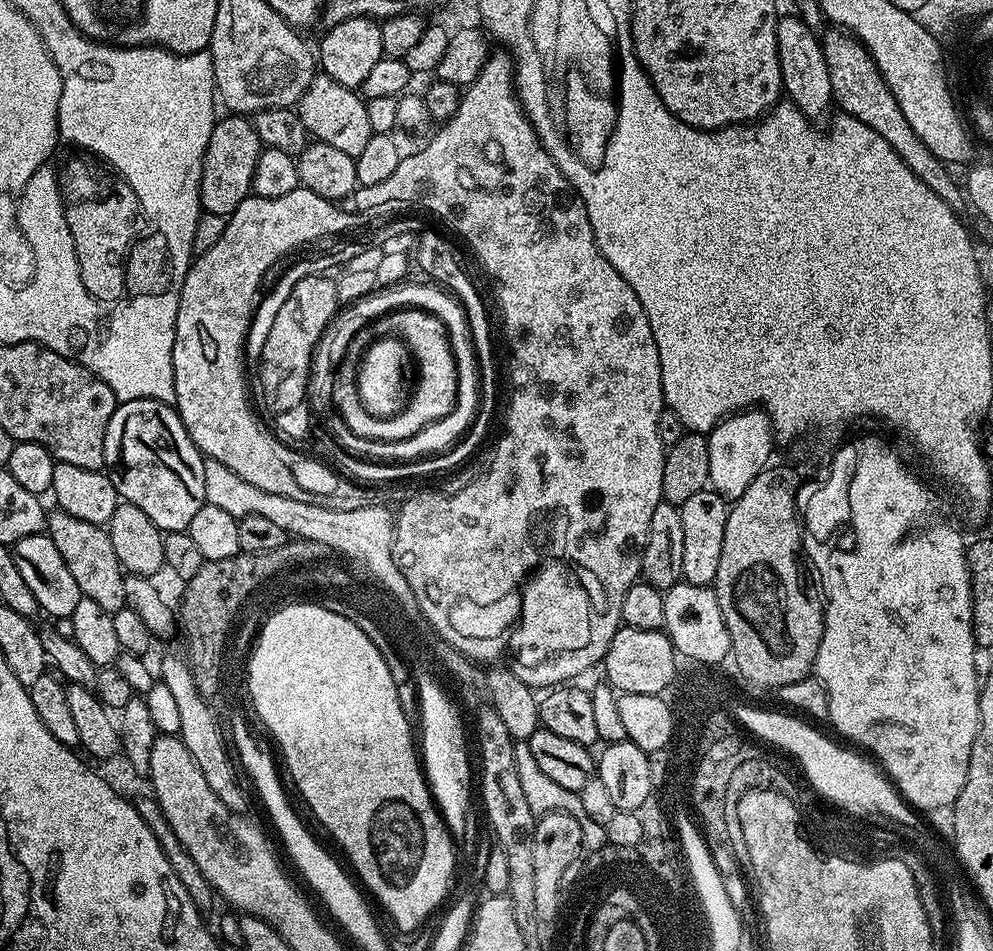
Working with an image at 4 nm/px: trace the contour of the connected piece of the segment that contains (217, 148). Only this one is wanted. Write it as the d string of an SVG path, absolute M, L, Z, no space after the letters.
M224 115L217 119L206 146L200 175L200 206L205 212L227 218L252 192L254 166L258 166L262 145L247 115Z

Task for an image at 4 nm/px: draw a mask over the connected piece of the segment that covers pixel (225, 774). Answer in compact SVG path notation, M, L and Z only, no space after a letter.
M180 654L179 656L162 657L158 676L171 691L171 696L174 697L175 704L178 705L181 723L179 737L186 746L186 750L190 750L190 758L194 758L194 762L198 762L198 770L202 770L207 784L210 785L210 790L214 790L214 794L218 794L221 802L232 812L243 813L248 800L244 797L244 788L240 785L239 778L236 777L237 765L234 763L233 753L230 751L230 745L222 731L221 722L211 717L210 706L206 706L202 700L202 694L191 676L187 659Z

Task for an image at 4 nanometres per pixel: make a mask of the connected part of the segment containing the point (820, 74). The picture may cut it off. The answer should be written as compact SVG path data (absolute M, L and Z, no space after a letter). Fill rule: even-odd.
M781 15L776 22L778 38L778 62L784 83L783 95L795 108L813 122L820 122L833 107L832 87L830 86L830 70L826 66L824 45L815 31L806 27L799 15Z

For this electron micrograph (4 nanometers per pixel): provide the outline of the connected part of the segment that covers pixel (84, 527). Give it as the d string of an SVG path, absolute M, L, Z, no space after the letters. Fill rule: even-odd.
M52 510L46 516L46 535L54 542L54 546L58 546L58 554L62 554L62 562L66 562L74 582L78 582L82 596L98 603L107 612L117 612L125 607L126 574L118 562L118 554L114 554L107 527L94 522L82 522L82 518L74 518L74 514Z

